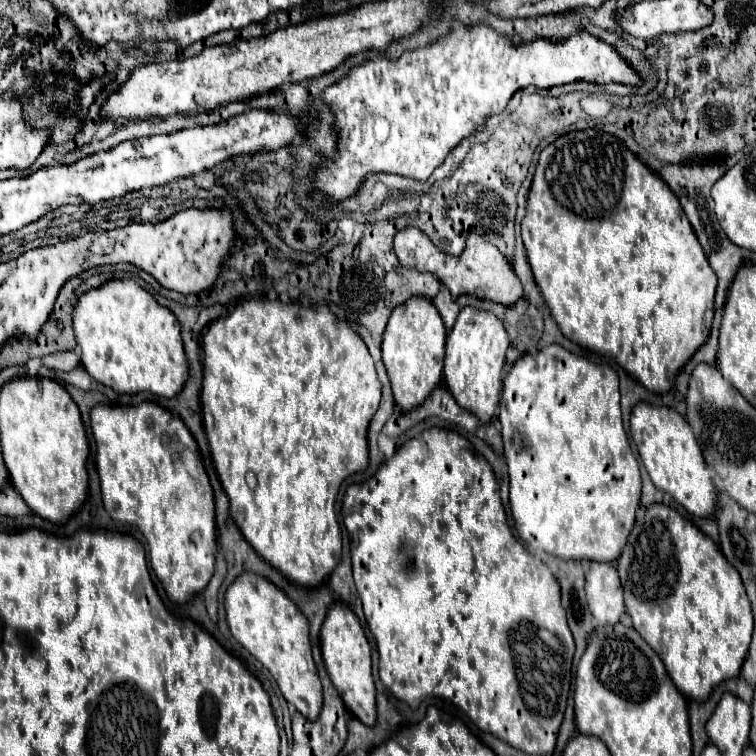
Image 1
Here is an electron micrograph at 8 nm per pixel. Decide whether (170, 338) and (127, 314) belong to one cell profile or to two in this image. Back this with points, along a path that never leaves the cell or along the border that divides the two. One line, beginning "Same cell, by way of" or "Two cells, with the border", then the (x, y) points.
Same cell, by way of (146, 324)

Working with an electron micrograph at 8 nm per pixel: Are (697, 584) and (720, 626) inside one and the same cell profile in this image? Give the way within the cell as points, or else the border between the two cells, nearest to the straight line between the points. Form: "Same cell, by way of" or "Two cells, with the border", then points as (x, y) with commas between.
Same cell, by way of (712, 603)

